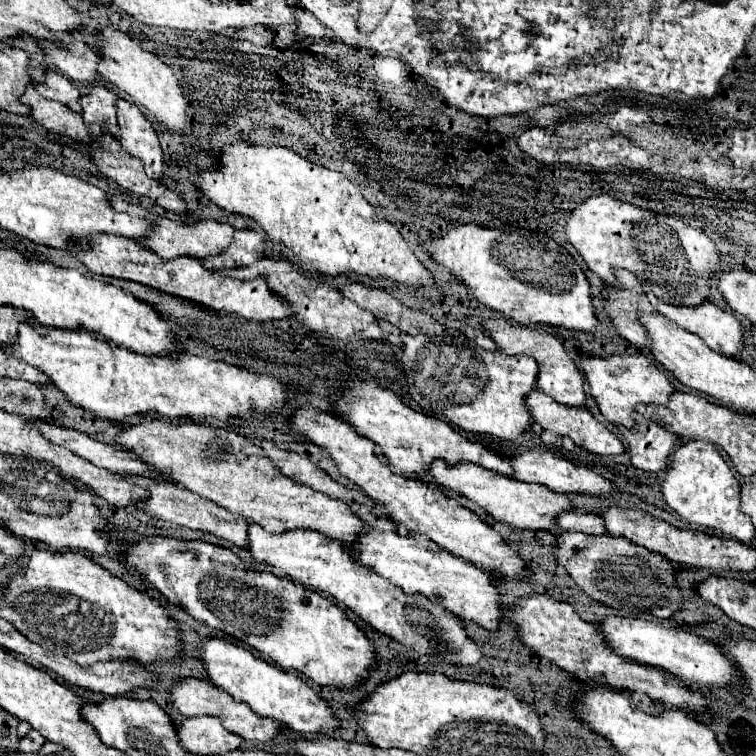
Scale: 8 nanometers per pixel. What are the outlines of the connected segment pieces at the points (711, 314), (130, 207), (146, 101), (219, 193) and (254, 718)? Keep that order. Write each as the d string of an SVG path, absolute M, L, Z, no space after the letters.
M647 291L647 297L651 301L651 305L661 313L665 315L667 319L671 319L673 323L677 323L679 327L699 335L713 351L717 353L723 353L727 357L737 357L737 353L745 351L749 345L745 343L745 337L749 337L749 331L739 323L739 319L733 315L733 313L727 313L723 309L719 309L717 305L713 303L703 303L699 307L675 307L675 305L667 305L667 303L661 303L651 291Z
M113 197L111 199L113 207L117 211L125 211L129 215L137 215L137 217L147 217L151 223L153 223L153 233L151 237L147 239L141 239L139 243L149 247L151 251L155 251L157 255L161 255L163 259L173 259L173 257L179 257L179 255L191 255L191 257L197 257L197 259L205 259L209 255L219 255L223 253L231 241L233 241L233 233L235 233L235 227L231 225L225 225L225 223L217 223L217 221L199 221L195 225L185 225L185 223L175 223L171 219L165 219L165 217L157 217L155 213L143 209L141 205L133 205L133 203L127 203L119 197Z
M103 27L103 29L99 29L99 35L101 35L99 73L101 73L103 81L111 83L113 89L121 97L133 101L135 105L141 105L143 111L147 115L155 117L165 129L183 131L185 125L189 123L187 99L183 95L183 89L181 89L175 73L169 69L169 65L165 65L153 53L141 49L131 37L127 37L121 31L115 31L111 27Z
M243 143L227 145L221 149L219 171L203 171L195 177L195 185L219 207L253 217L267 231L271 241L293 249L297 263L305 271L319 271L325 275L343 275L353 271L371 279L383 277L417 289L435 285L435 277L415 257L399 229L383 217L377 217L375 209L343 173L311 163L287 147L247 147Z
M187 677L187 679L175 679L173 685L171 685L171 691L169 691L169 697L171 697L171 705L185 717L201 717L201 715L209 715L209 717L217 717L221 719L221 725L235 733L235 735L241 735L243 739L251 739L251 741L259 741L259 743L267 743L275 731L279 729L285 729L283 723L279 721L273 721L273 719L265 719L265 717L259 717L257 713L253 713L245 703L239 703L235 701L231 695L227 695L225 691L213 687L211 683L207 681L201 681L201 679L195 679L195 677Z

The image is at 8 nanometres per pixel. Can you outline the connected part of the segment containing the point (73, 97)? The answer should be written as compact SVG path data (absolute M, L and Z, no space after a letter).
M49 73L47 79L45 79L45 83L41 83L39 87L43 89L43 91L39 91L41 97L51 99L51 101L59 101L59 103L67 105L75 113L83 113L83 107L79 103L81 93L79 93L77 85L71 83L65 75L61 75L61 73Z

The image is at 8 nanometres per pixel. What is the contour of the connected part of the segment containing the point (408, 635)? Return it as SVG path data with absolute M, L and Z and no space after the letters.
M249 521L247 529L247 551L257 563L273 565L277 573L289 575L293 583L335 597L379 633L401 641L403 645L415 649L421 655L445 649L457 657L455 663L471 665L481 659L481 651L467 639L467 633L459 627L455 615L451 615L441 605L431 603L423 595L407 595L399 591L397 587L393 587L393 583L375 575L371 569L363 567L357 559L347 555L347 551L341 549L339 541L327 539L327 535L317 531L267 533L253 521Z

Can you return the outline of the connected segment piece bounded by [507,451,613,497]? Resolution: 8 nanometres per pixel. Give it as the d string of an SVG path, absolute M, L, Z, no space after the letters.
M527 451L527 453L515 455L515 457L507 457L507 461L511 463L511 467L515 467L515 477L511 477L511 479L517 479L517 481L541 483L541 485L551 487L557 493L573 491L573 493L591 493L591 495L599 495L599 497L609 497L613 493L613 485L607 479L599 477L597 473L593 473L587 467L577 467L571 461L559 459L551 451Z

